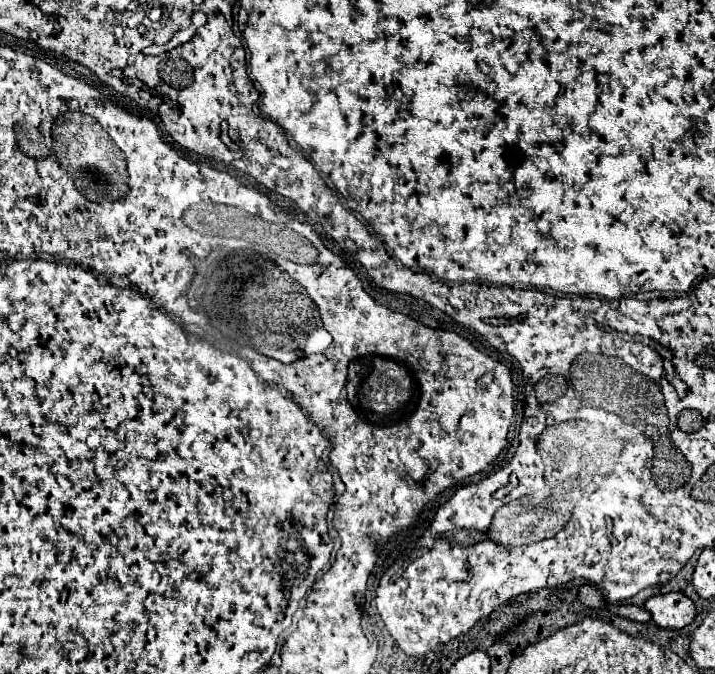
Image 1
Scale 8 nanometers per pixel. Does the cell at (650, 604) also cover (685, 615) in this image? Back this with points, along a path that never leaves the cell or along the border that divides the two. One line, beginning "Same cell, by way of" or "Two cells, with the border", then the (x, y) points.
Same cell, by way of (668, 609)

